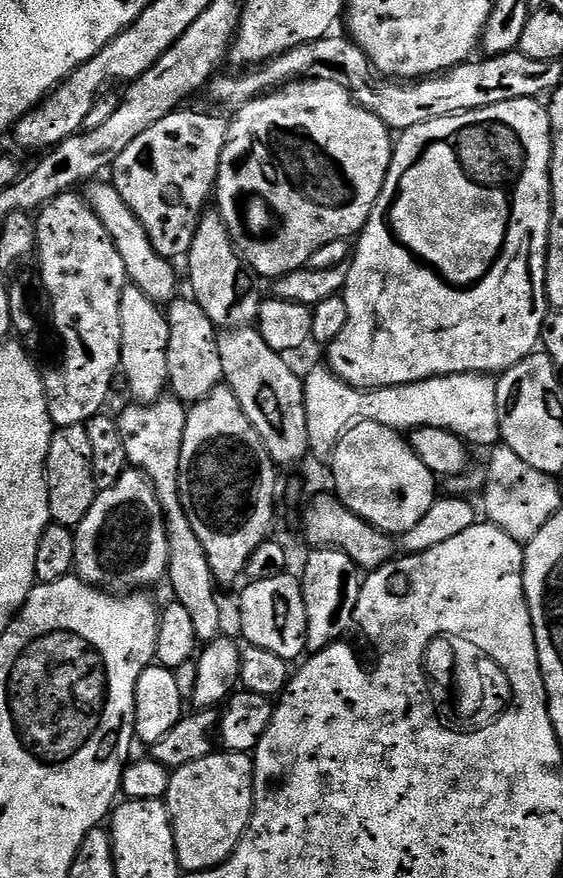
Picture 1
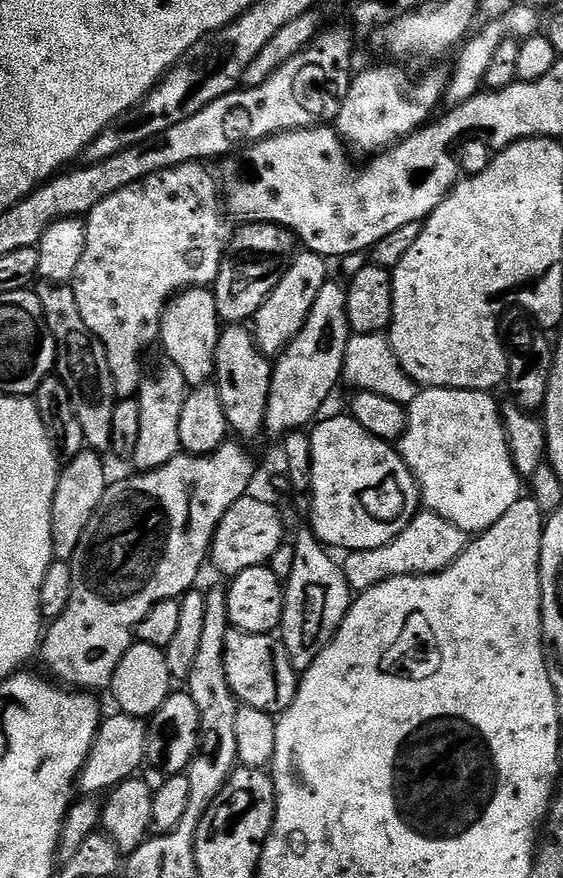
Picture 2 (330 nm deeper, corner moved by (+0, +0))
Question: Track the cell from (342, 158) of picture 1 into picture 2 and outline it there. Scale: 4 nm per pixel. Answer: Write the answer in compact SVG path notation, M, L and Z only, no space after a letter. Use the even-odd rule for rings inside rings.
M269 222L245 224L248 224L245 228L235 229L230 241L230 251L214 285L218 314L225 325L244 324L255 317L262 302L266 302L270 290L278 286L280 275L286 267L285 261L293 255L292 247L297 247L298 244L297 237L278 224Z

